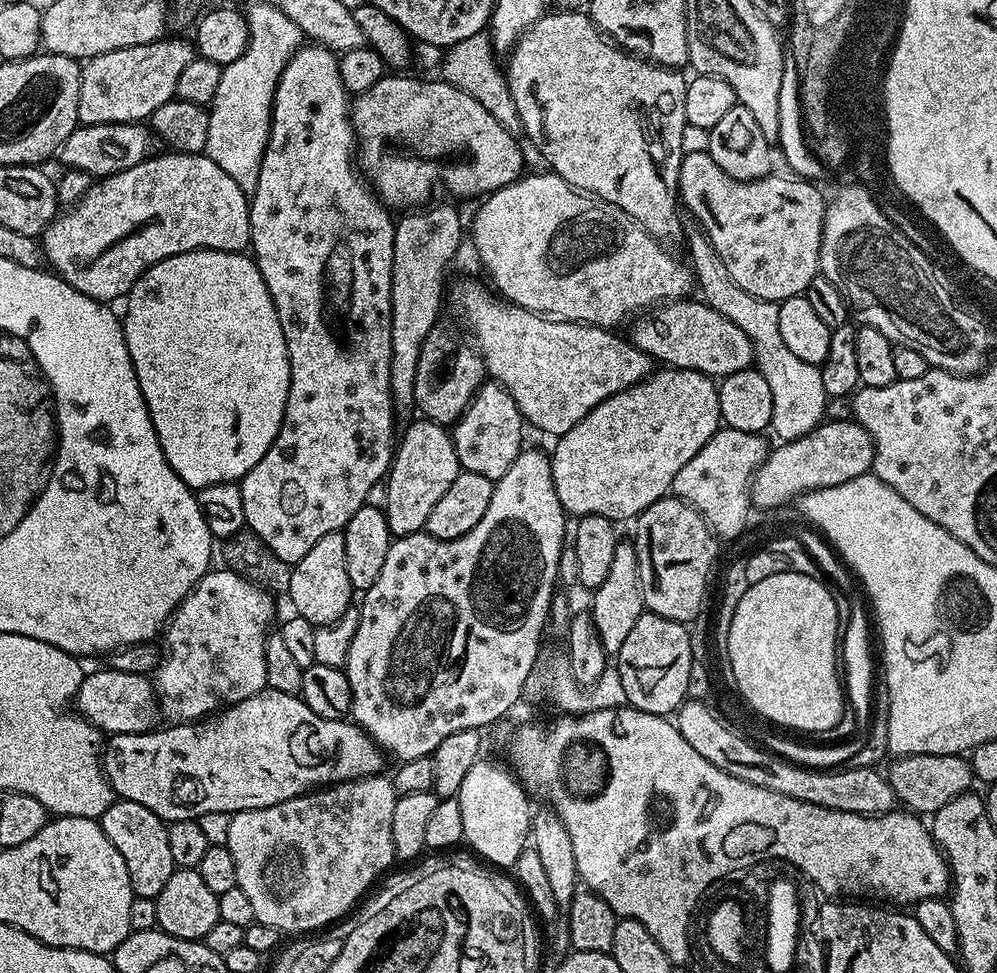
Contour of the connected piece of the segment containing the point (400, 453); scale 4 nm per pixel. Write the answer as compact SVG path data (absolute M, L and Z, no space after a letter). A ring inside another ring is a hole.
M416 418L405 428L408 429L405 430L404 437L402 432L395 445L392 467L386 477L388 493L383 509L393 537L409 536L421 531L426 518L430 518L430 510L434 510L438 503L438 498L450 490L450 482L454 482L454 478L462 471L458 454L452 445L452 437L445 425Z

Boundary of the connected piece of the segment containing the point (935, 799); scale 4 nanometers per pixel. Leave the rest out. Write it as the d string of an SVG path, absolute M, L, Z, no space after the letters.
M914 754L891 762L893 764L886 768L888 785L894 790L899 803L916 814L931 814L942 810L946 802L969 791L974 784L972 765L960 754Z

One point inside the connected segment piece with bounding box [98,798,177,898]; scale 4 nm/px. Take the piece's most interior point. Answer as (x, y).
(140, 835)

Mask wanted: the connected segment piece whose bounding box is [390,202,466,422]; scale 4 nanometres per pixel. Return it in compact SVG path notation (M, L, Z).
M429 203L427 206L421 206L415 210L408 210L403 213L404 216L395 221L396 233L394 234L394 262L392 263L392 321L390 322L390 394L392 395L392 410L400 422L408 422L413 419L416 403L414 402L414 378L418 375L418 354L422 350L422 346L426 342L426 338L432 333L432 329L437 327L440 316L440 300L442 304L445 295L444 275L448 272L448 263L456 256L456 251L460 248L460 235L465 235L466 228L460 225L460 212L452 204L436 204Z

